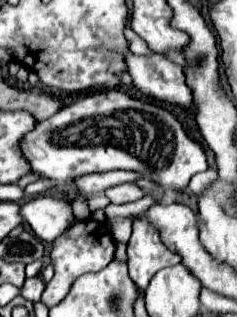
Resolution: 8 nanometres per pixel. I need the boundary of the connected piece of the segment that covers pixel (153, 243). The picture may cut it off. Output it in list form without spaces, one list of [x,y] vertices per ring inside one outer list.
[[[142,219],[134,221],[134,233],[130,237],[128,247],[130,277],[140,289],[146,289],[156,271],[180,263],[180,257],[162,243],[158,229],[154,229],[154,225]]]

